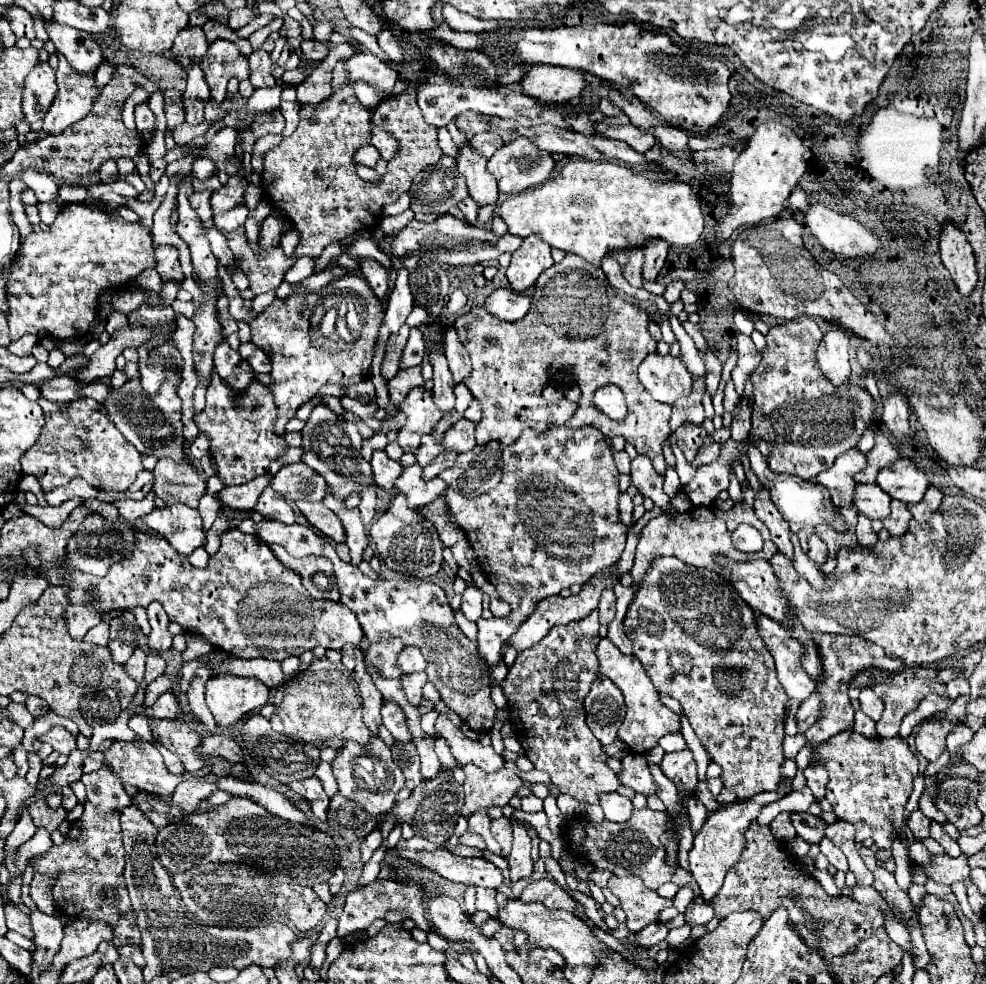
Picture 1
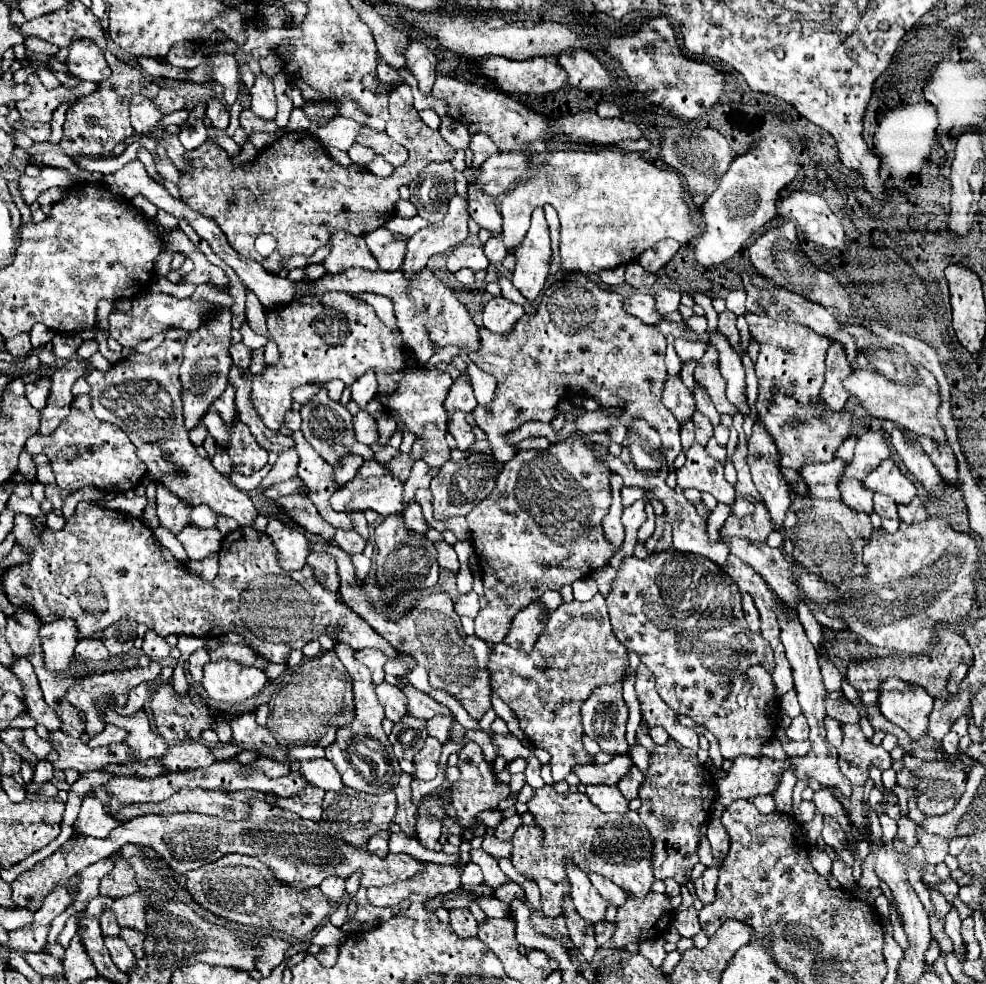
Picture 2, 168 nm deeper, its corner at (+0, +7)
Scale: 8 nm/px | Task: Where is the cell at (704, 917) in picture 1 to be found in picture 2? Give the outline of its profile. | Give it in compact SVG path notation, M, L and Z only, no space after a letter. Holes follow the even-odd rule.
M690 907L690 909L684 909L684 911L674 913L672 925L676 927L676 931L678 931L682 937L694 937L696 933L700 933L698 911L696 911L694 907Z

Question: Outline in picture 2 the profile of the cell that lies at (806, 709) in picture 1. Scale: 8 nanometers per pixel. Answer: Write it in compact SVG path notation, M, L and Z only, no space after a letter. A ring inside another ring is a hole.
M804 717L792 719L792 725L786 729L786 737L790 741L806 741L808 739L808 723L804 723Z

